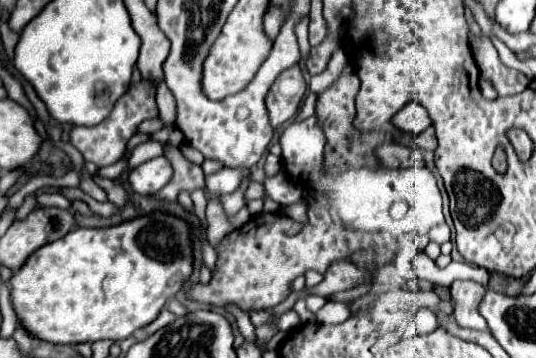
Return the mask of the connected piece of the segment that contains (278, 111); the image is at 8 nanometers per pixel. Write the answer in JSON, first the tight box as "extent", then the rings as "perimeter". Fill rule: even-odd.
{"extent":[267,64,305,128],"perimeter":[[[299,64],[283,70],[267,94],[267,112],[269,112],[269,124],[273,128],[279,128],[283,122],[291,120],[299,108],[299,102],[305,94],[305,80],[301,74]]]}

